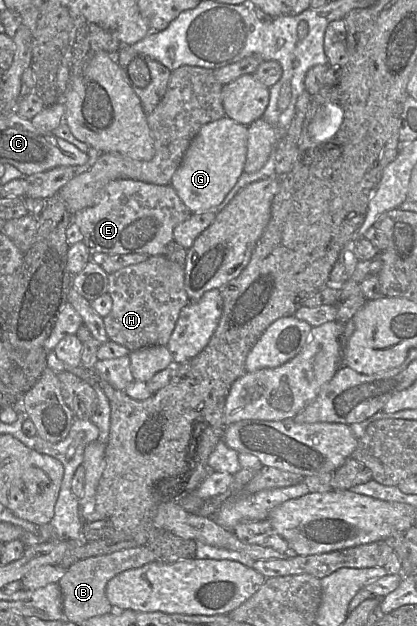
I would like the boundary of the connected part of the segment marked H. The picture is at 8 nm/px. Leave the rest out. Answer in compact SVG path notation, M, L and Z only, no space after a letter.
M150 256L146 261L122 268L108 277L112 309L103 318L109 340L125 346L130 352L147 346L166 346L180 311L189 303L185 291L184 265L165 256Z

